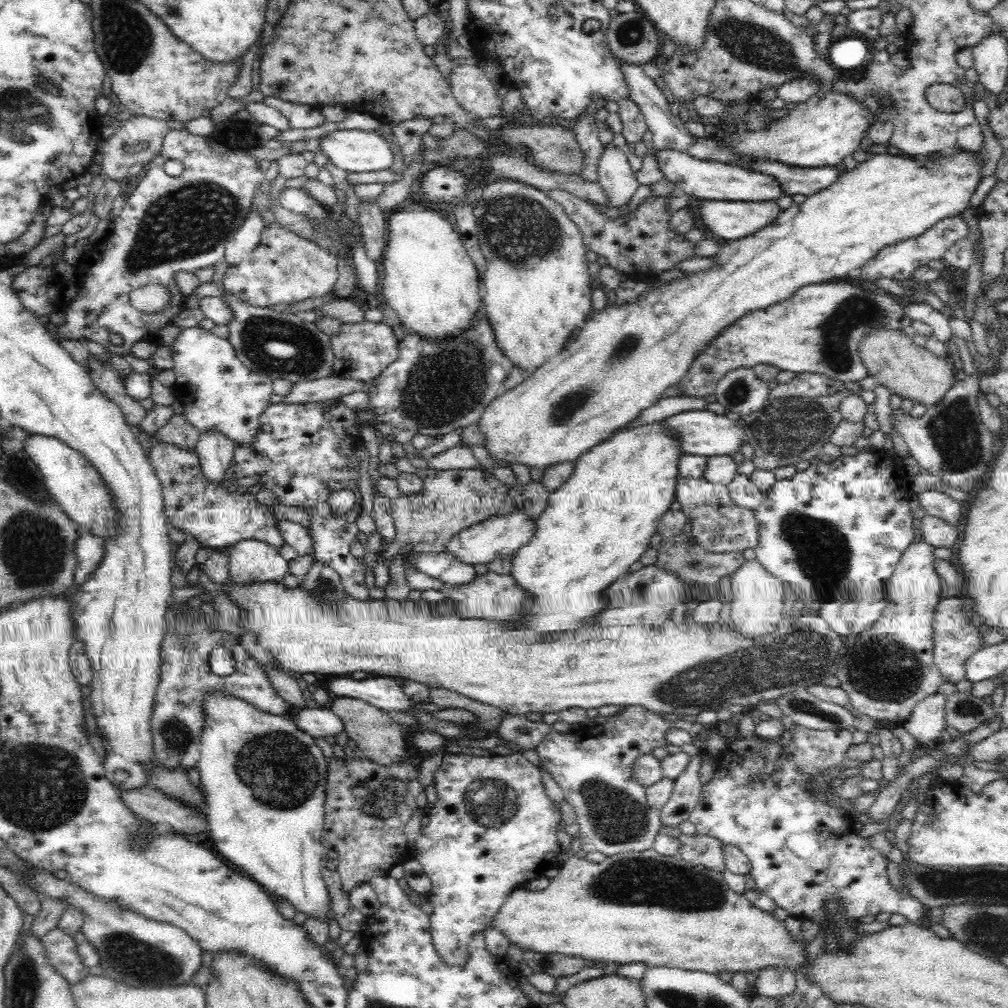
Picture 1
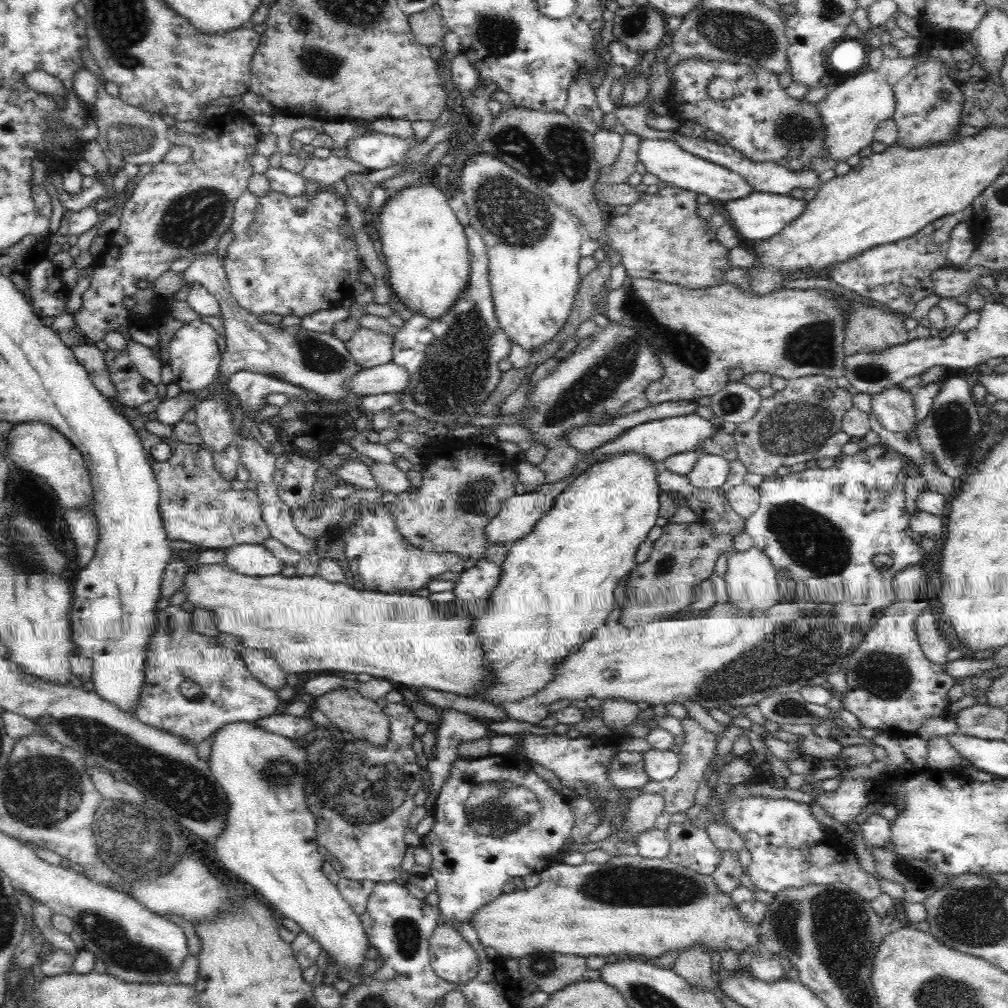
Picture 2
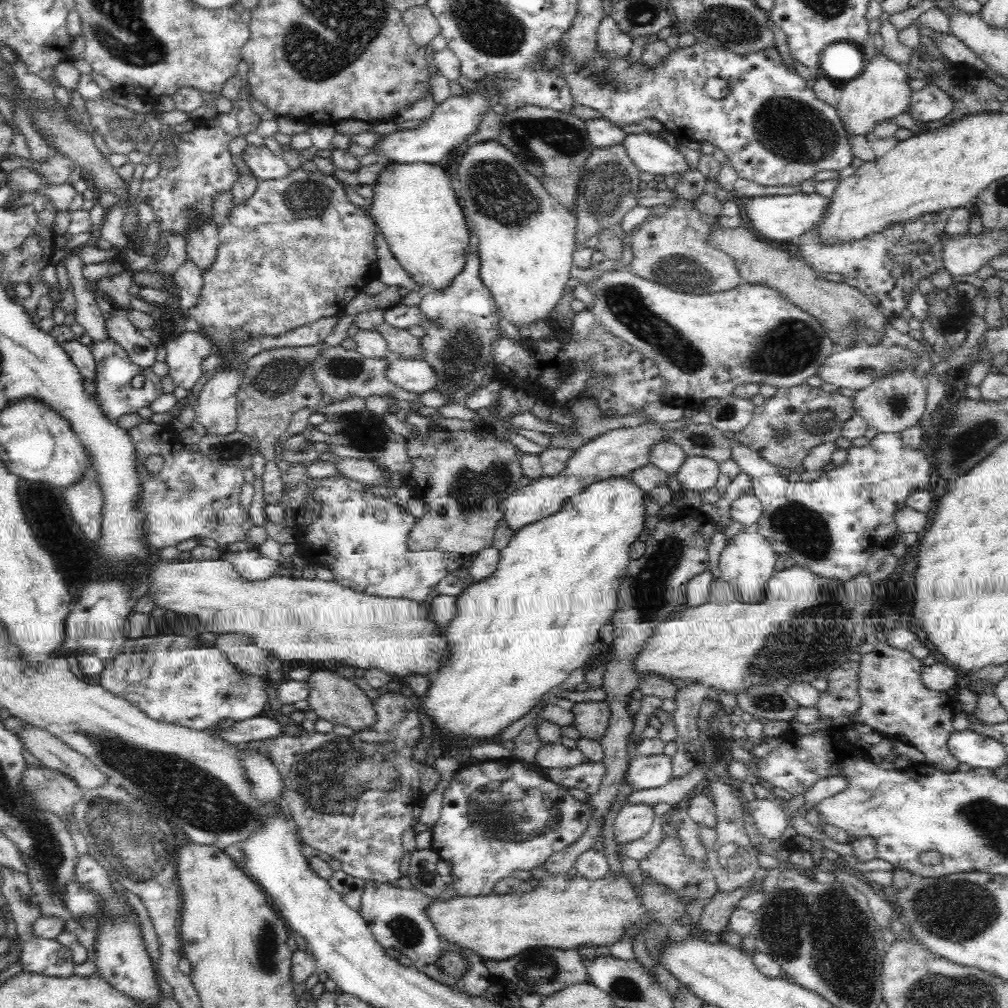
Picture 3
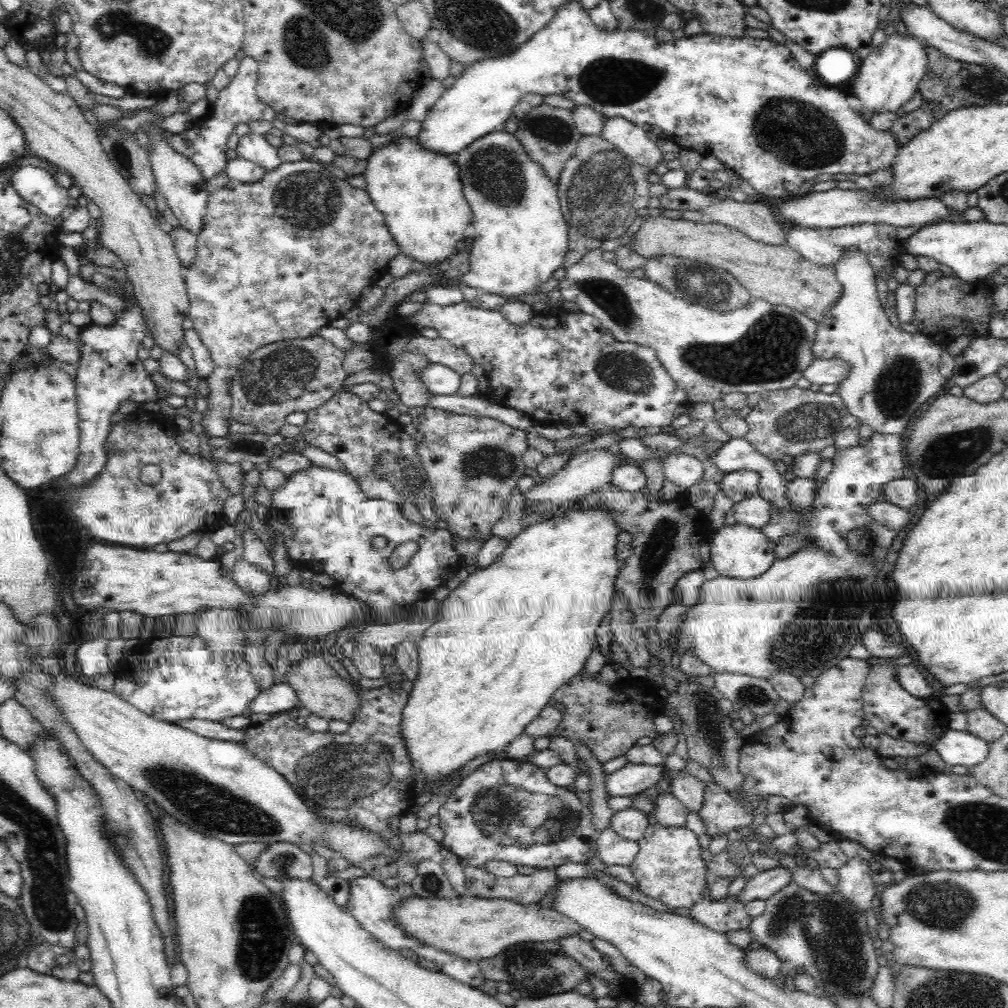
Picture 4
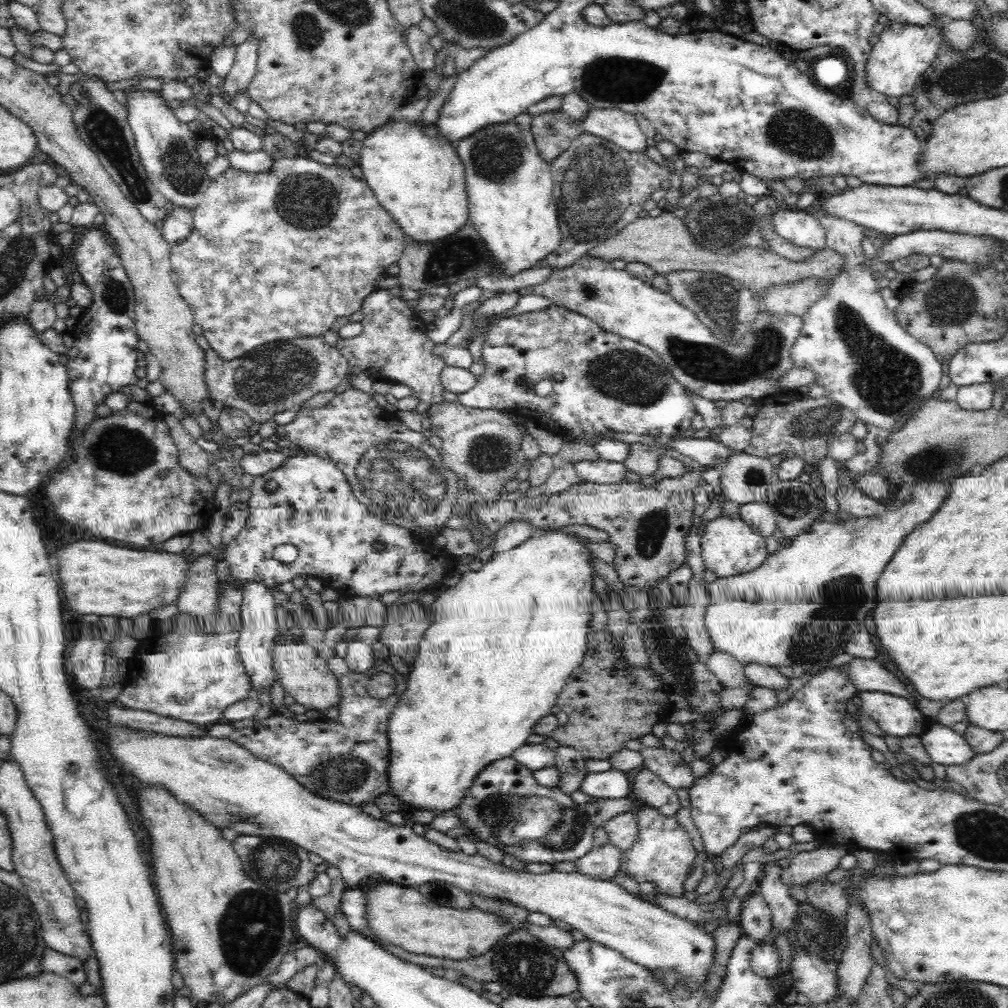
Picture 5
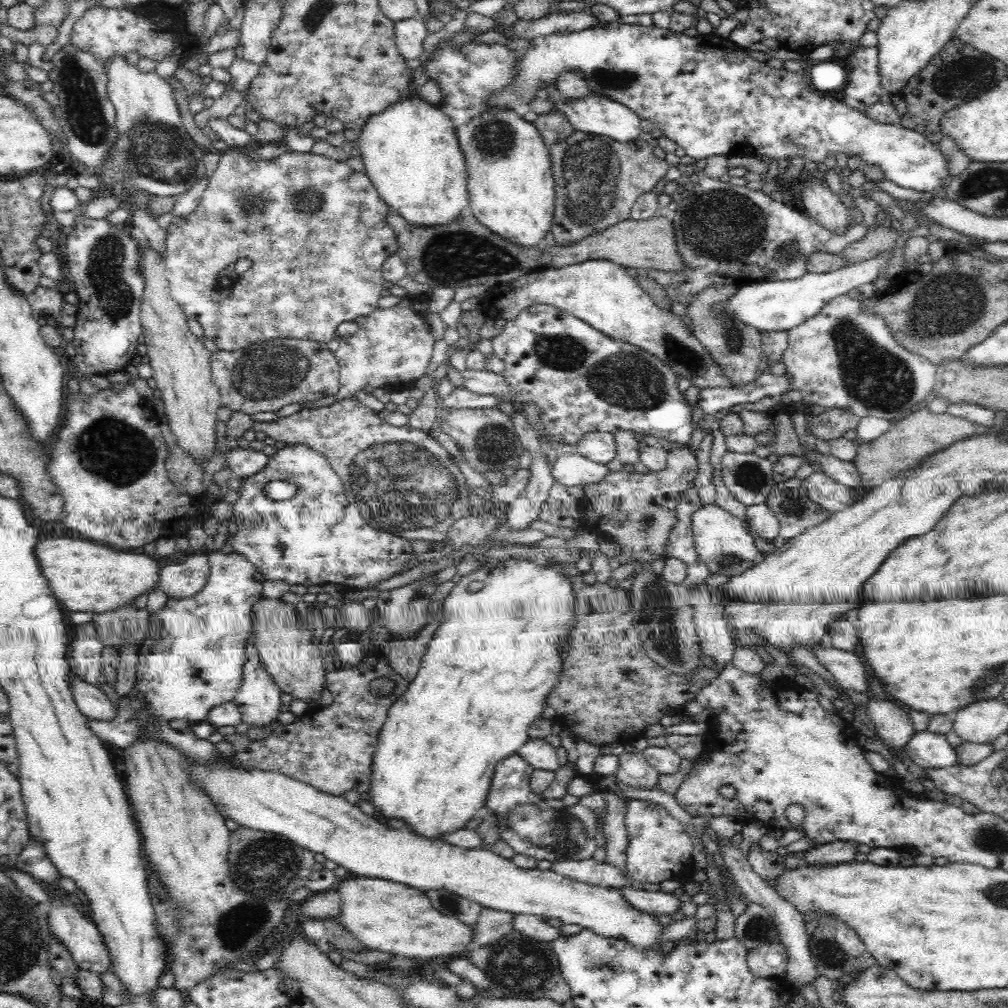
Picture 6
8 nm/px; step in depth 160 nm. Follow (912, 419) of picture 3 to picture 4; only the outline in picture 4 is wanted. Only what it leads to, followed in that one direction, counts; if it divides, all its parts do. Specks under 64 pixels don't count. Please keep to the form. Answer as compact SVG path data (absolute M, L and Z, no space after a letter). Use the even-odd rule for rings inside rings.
M844 248L834 268L843 295L816 326L815 342L811 346L814 358L838 360L849 367L849 375L838 382L836 393L860 424L869 424L874 432L900 434L910 418L918 412L918 408L944 386L945 378L939 372L942 346L922 333L902 331L890 323L878 295L875 271L860 249Z

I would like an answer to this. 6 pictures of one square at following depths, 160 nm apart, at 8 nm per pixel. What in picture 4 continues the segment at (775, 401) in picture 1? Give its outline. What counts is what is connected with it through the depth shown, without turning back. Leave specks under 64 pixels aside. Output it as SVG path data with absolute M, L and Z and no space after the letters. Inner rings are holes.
M790 387L777 391L764 391L761 393L759 403L755 406L745 418L748 425L748 432L745 439L762 456L768 457L768 460L780 460L784 454L798 456L806 453L820 453L827 446L834 442L834 435L845 428L854 428L860 425L856 416L846 408L843 400L838 393L825 394L821 391L812 391L810 389L801 389Z

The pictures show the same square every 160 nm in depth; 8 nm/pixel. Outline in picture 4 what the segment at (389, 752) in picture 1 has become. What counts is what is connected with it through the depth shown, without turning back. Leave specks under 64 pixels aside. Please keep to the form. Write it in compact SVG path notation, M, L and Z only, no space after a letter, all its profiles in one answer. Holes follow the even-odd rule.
M308 652L305 657L296 661L295 663L288 664L286 671L286 683L294 689L296 693L297 701L302 703L302 707L307 708L311 714L320 716L320 718L326 718L328 720L338 719L350 723L355 719L355 713L360 709L360 700L358 692L356 692L356 685L352 685L349 681L346 681L328 665L326 660L323 659L321 654L317 652Z

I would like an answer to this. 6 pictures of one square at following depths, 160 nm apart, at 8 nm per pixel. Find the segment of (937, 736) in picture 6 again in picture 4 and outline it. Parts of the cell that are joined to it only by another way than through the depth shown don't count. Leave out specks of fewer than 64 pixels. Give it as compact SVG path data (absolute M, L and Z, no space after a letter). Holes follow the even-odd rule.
M947 729L936 740L932 750L936 751L946 766L974 767L988 757L989 744L966 731Z

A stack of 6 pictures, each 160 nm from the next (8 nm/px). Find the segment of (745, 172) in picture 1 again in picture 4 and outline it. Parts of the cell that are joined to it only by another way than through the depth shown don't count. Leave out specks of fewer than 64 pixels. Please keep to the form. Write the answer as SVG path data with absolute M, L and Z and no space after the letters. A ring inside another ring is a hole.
M605 117L599 134L638 164L654 169L660 160L667 157L660 153L647 133L642 126L632 124L629 120Z

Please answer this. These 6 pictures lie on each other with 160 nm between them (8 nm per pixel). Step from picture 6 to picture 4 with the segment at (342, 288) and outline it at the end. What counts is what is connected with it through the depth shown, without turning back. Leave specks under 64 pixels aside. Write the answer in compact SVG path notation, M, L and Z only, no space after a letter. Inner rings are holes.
M304 158L298 162L280 162L274 170L268 171L256 182L238 182L231 178L222 187L211 188L207 198L207 207L204 210L203 228L197 236L196 255L188 266L181 266L179 275L184 279L187 298L189 299L189 318L199 334L202 342L210 351L214 361L214 371L207 379L210 387L208 412L203 416L203 426L212 437L226 437L228 432L228 418L230 418L230 400L228 388L231 379L239 372L239 366L247 360L253 352L261 346L281 340L304 339L318 334L323 326L330 325L332 320L341 317L359 306L360 296L364 288L371 287L389 270L390 262L402 255L396 241L388 231L384 215L376 208L370 195L364 188L354 187L346 178L339 178L330 173L322 162L311 158Z

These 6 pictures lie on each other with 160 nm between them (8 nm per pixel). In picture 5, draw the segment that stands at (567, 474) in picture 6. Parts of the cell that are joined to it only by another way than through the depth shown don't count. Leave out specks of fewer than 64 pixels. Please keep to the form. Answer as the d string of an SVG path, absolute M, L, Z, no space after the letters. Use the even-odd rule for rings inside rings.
M602 459L581 460L572 464L580 482L592 484L612 484L626 478L623 463L608 462Z

